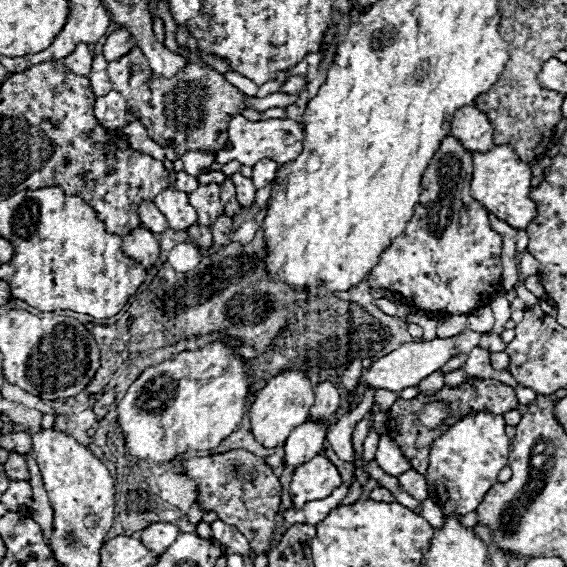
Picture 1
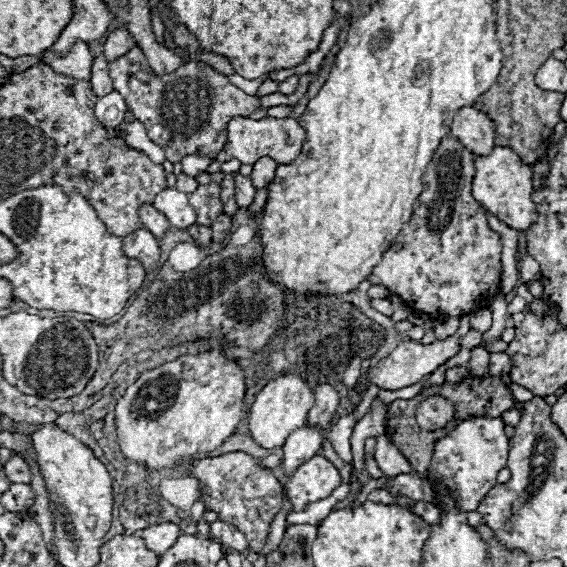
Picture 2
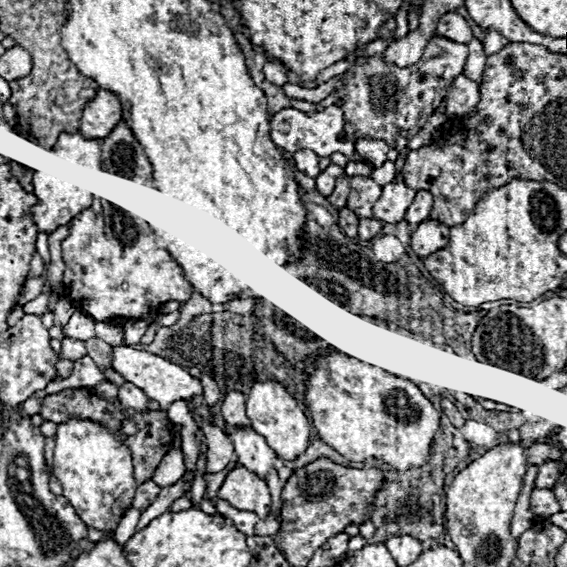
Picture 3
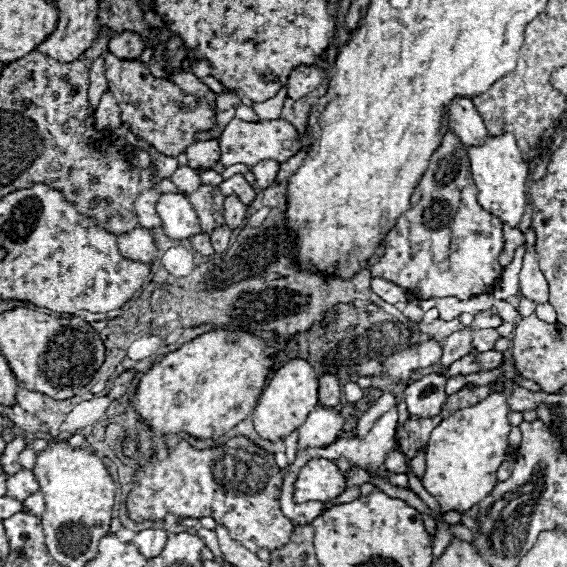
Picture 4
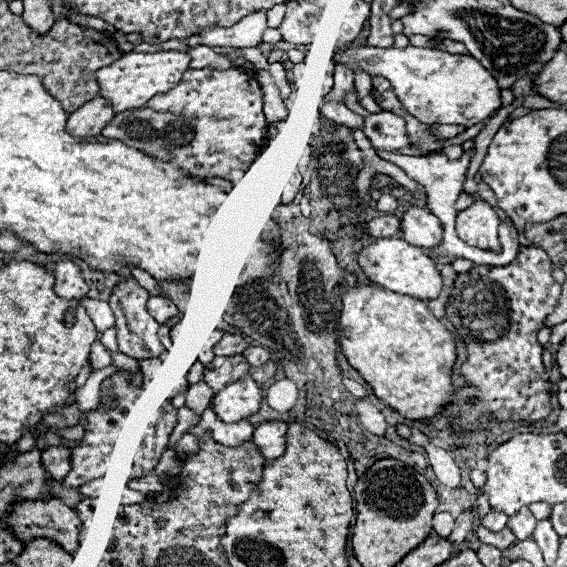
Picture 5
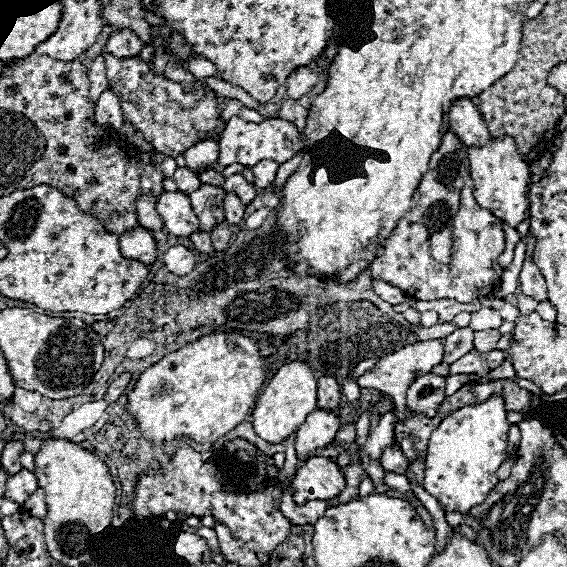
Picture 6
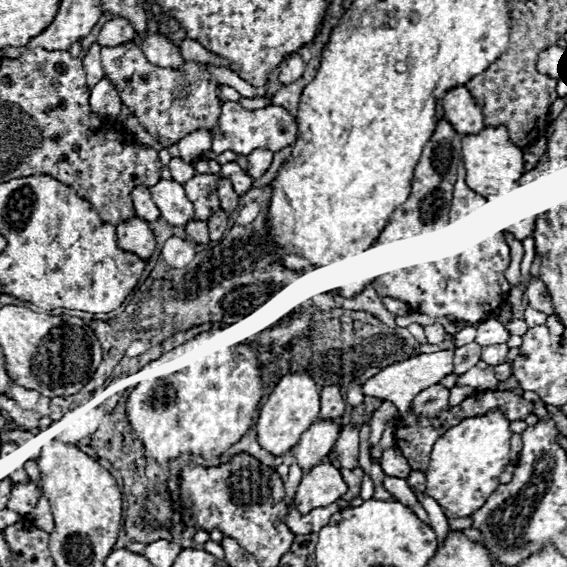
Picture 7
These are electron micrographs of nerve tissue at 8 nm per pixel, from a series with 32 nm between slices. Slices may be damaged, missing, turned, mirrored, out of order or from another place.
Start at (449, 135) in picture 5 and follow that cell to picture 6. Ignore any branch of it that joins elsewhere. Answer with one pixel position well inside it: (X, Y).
(416, 472)

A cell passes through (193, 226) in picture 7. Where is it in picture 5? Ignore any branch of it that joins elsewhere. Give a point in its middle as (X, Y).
(263, 373)

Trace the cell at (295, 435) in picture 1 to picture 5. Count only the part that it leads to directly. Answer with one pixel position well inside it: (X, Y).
(417, 225)

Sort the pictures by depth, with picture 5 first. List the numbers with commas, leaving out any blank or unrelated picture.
5, 4, 6, 7, 3, 1, 2

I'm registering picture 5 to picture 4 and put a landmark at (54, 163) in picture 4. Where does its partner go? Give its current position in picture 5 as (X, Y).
(197, 528)

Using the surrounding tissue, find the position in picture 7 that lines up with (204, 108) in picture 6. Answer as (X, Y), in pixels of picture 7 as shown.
(198, 95)

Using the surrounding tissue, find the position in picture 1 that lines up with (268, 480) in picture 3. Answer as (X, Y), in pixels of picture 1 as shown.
(292, 468)

